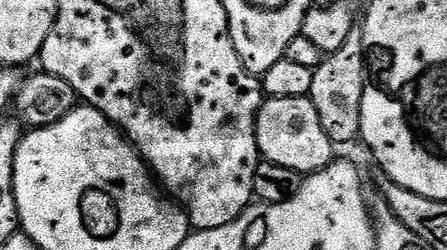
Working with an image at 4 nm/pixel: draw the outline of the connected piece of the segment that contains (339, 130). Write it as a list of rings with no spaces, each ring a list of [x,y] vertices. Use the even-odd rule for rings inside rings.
[[[353,24],[346,43],[338,47],[338,51],[327,54],[319,67],[313,69],[314,83],[310,83],[308,96],[318,111],[318,119],[322,119],[322,128],[330,135],[333,146],[348,145],[360,137],[362,123],[362,91],[368,80],[366,68],[366,50],[364,47],[364,26]]]

